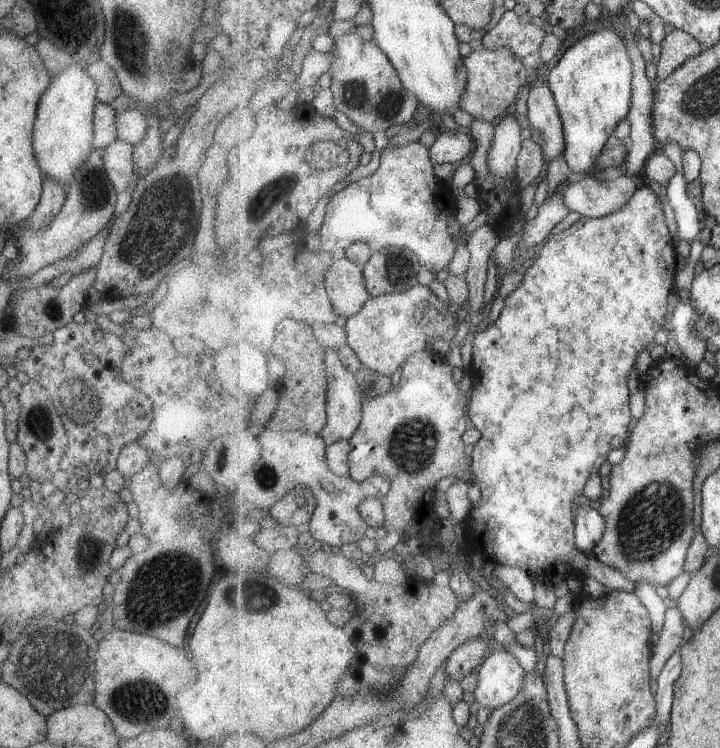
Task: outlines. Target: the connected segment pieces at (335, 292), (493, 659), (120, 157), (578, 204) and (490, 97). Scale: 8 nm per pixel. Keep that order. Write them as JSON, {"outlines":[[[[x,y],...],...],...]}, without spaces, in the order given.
{"outlines":[[[[346,254],[337,256],[326,274],[326,288],[341,316],[356,316],[373,298],[368,289],[365,266],[351,260]]],[[[505,649],[489,655],[478,672],[480,684],[476,698],[482,708],[493,711],[512,703],[523,692],[527,680],[522,662]]],[[[126,140],[113,141],[104,149],[102,162],[106,175],[117,193],[124,192],[130,186],[135,164],[133,162],[133,147]]],[[[627,174],[616,180],[600,180],[597,176],[591,176],[568,183],[564,200],[566,208],[572,212],[596,219],[619,212],[636,192],[639,192],[638,182]]],[[[480,40],[473,45],[473,51],[465,58],[468,66],[468,89],[464,94],[464,99],[460,102],[460,108],[478,120],[485,122],[496,122],[508,108],[516,105],[520,100],[520,90],[526,84],[530,84],[535,77],[535,73],[526,68],[522,62],[523,57],[518,56],[512,48],[508,46],[498,46],[498,48],[488,48],[484,40]]]]}

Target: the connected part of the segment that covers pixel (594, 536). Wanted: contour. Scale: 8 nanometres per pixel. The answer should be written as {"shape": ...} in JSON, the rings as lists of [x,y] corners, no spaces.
{"shape":[[[597,504],[579,505],[577,509],[577,538],[576,546],[582,552],[594,555],[594,548],[606,534],[606,520],[599,512]]]}

